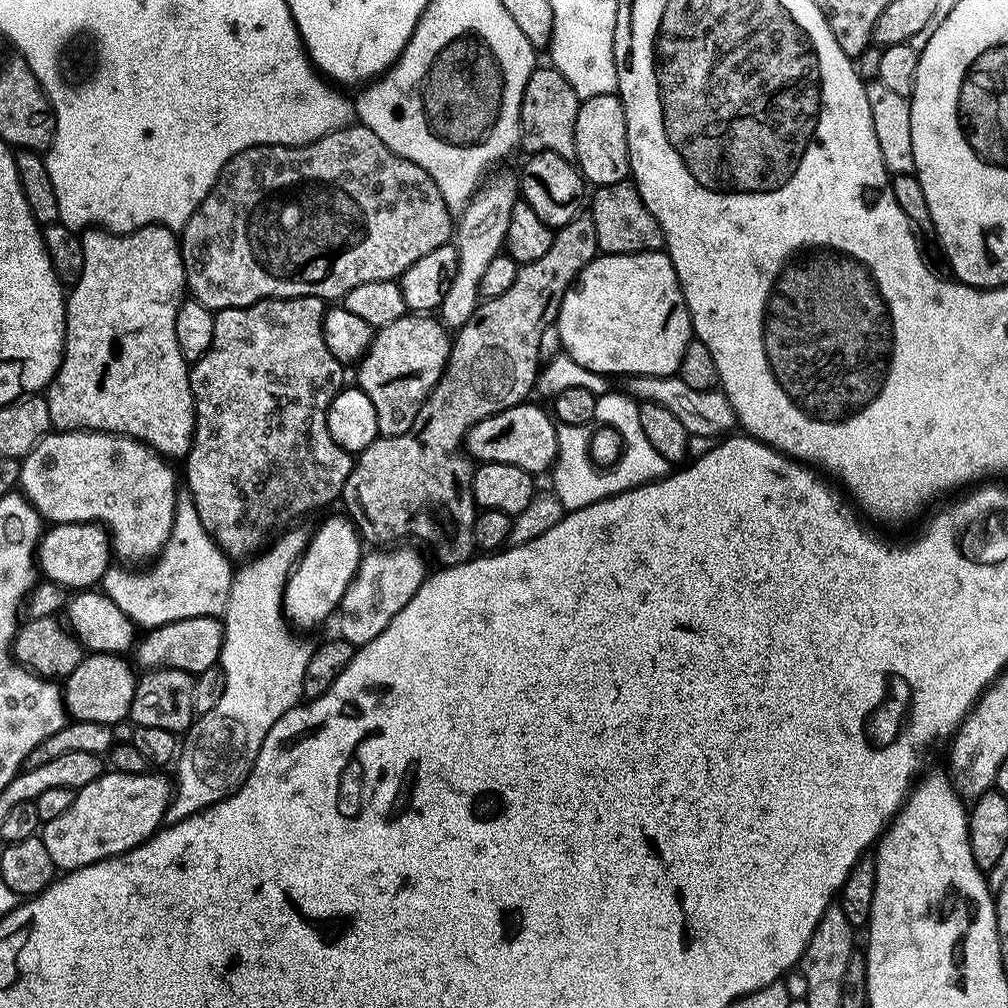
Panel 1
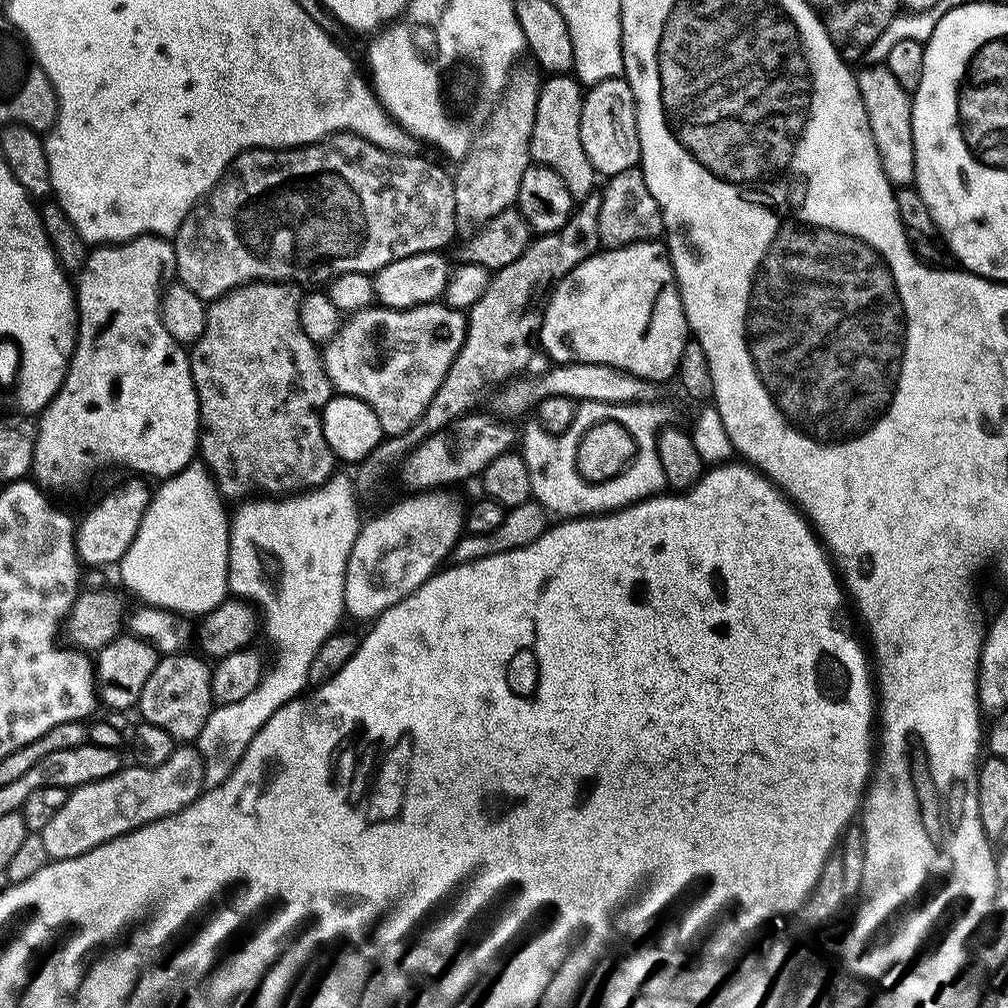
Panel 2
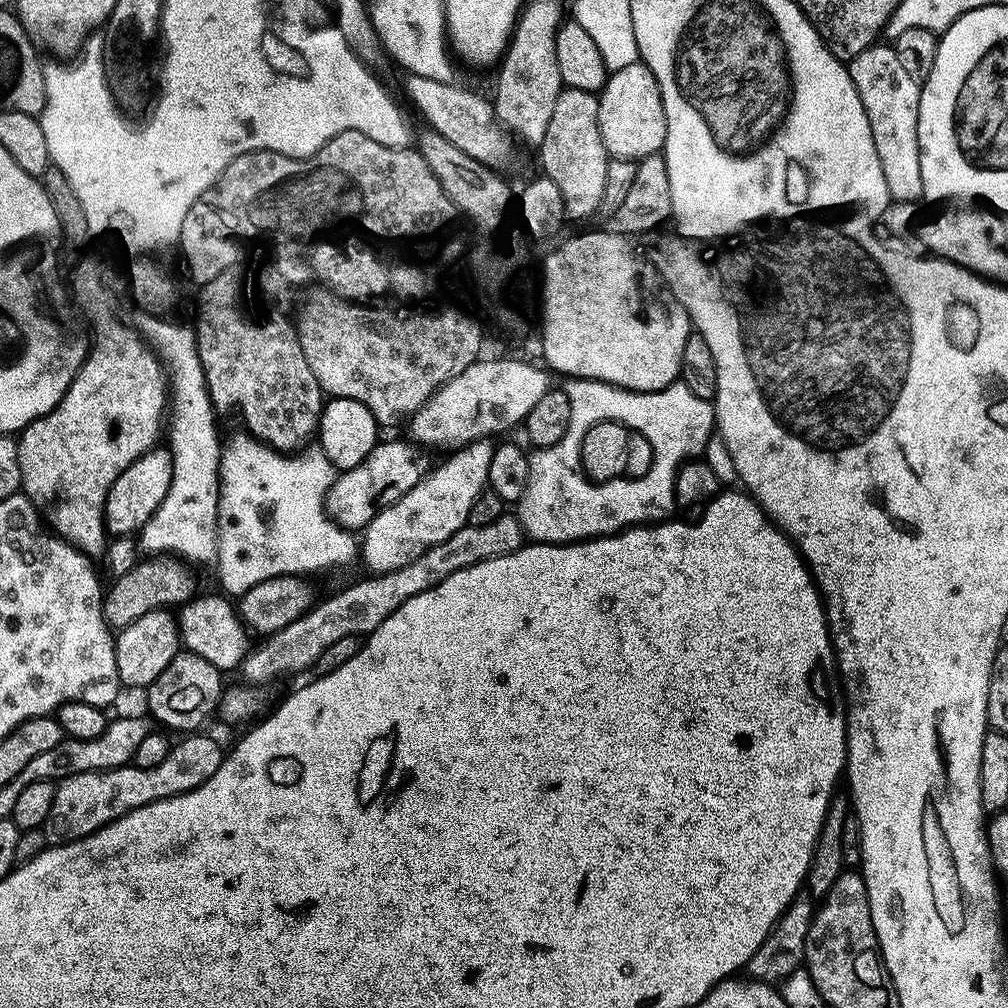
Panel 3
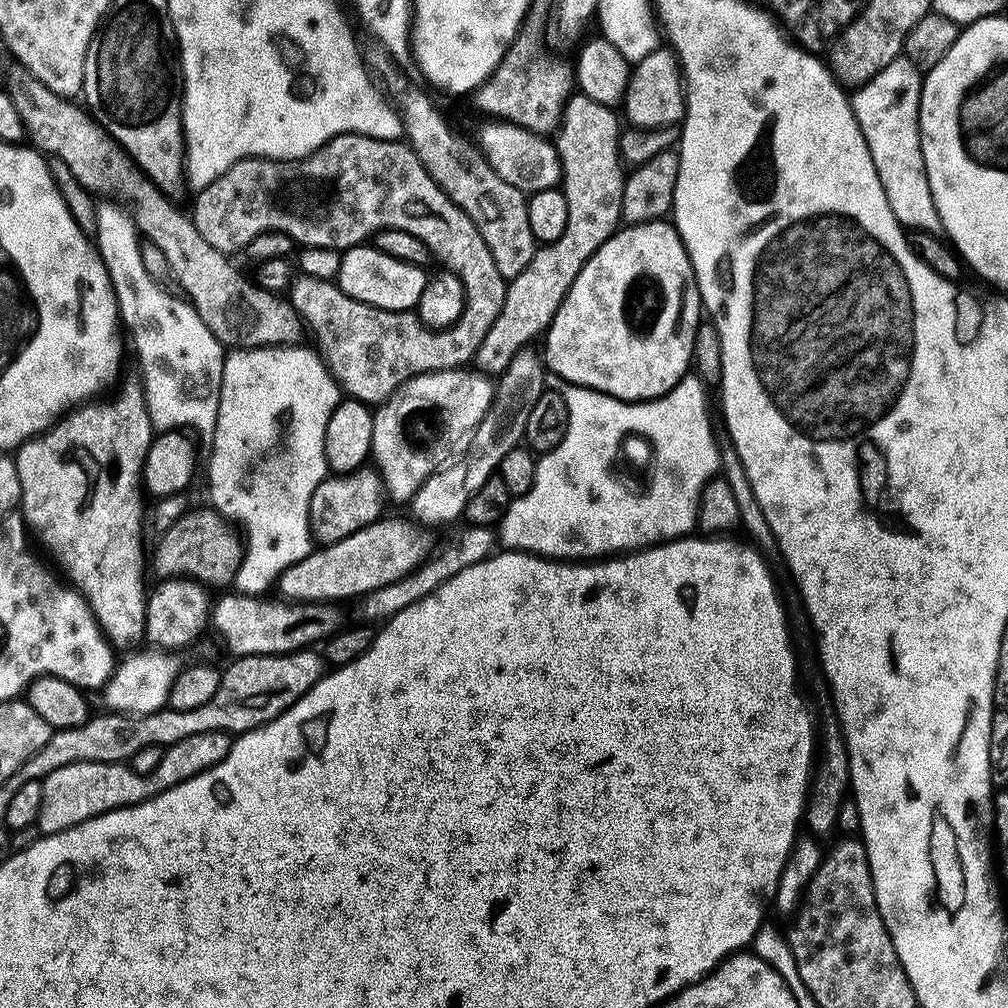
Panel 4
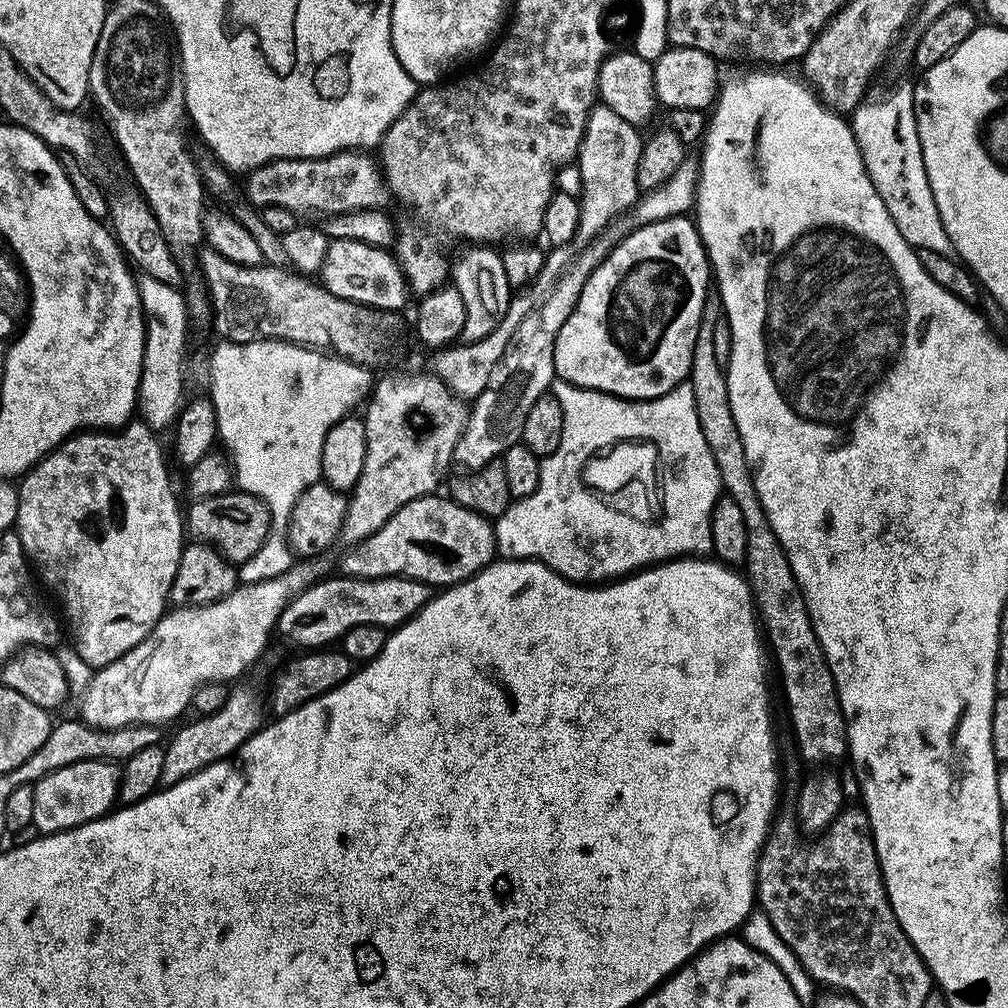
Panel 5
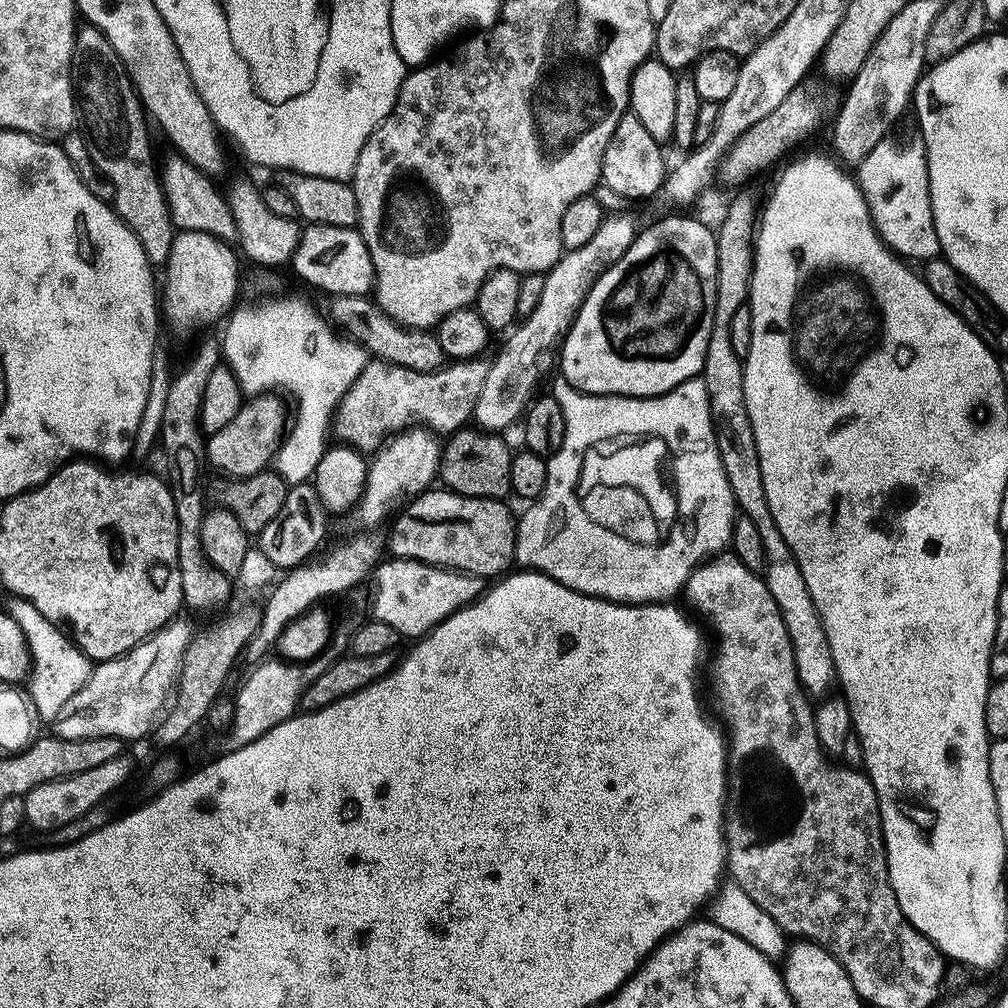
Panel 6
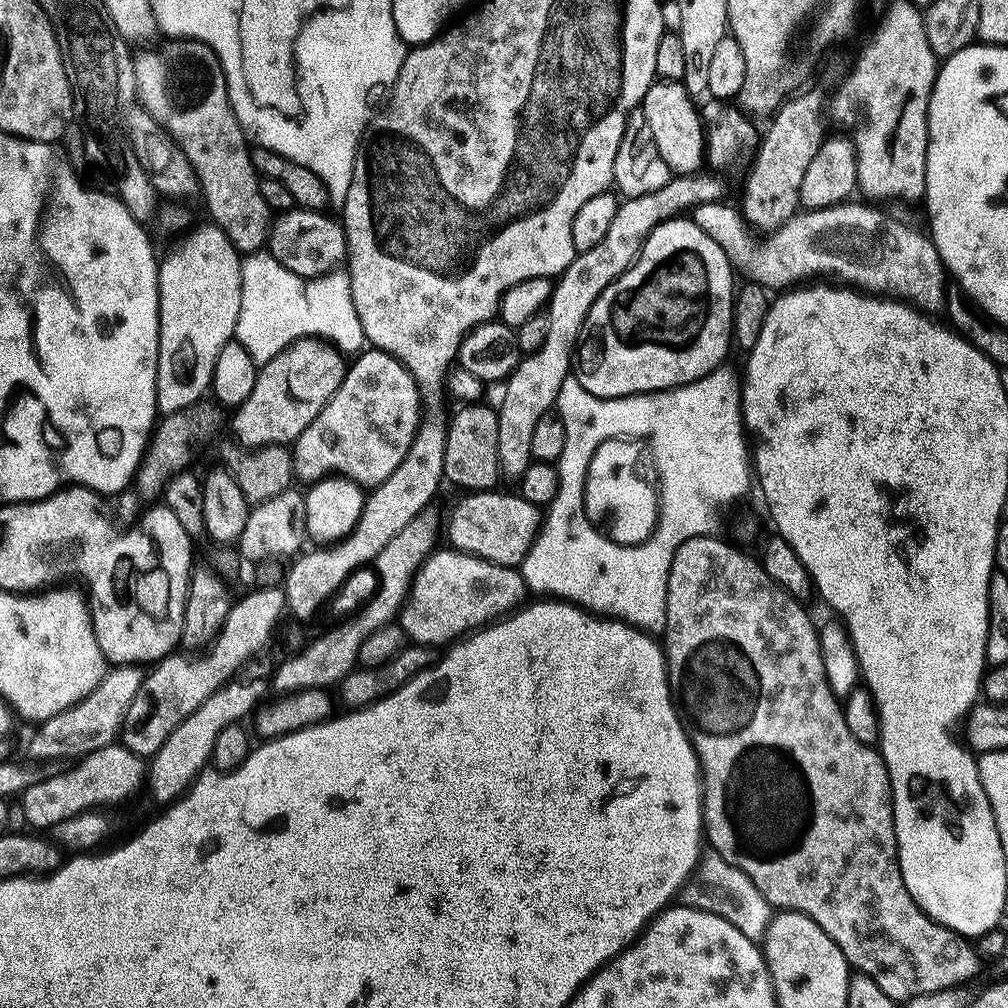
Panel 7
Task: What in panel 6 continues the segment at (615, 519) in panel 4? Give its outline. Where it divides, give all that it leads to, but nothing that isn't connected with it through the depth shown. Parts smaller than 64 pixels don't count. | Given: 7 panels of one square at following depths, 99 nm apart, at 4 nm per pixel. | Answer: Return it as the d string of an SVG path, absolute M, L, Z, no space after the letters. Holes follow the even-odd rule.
M560 378L557 379L556 389L554 389L554 395L556 400L562 406L562 410L566 414L566 442L555 454L548 460L548 485L546 490L540 499L535 501L531 505L532 508L524 517L520 520L520 536L524 540L528 540L531 536L540 535L540 541L536 544L536 553L533 554L532 560L534 563L535 571L543 572L544 575L550 577L552 580L557 580L562 586L566 586L570 590L580 592L583 596L597 596L600 600L609 600L612 604L654 604L663 601L665 598L676 598L672 596L681 595L682 589L687 585L688 577L700 567L701 564L713 559L717 554L723 553L725 549L732 543L732 527L736 524L738 519L738 509L736 507L736 499L734 498L734 490L730 486L730 482L726 478L726 470L722 466L722 458L720 457L720 451L716 445L716 426L712 423L712 407L708 401L708 391L704 385L703 379L697 378L694 380L687 380L682 386L678 386L672 392L668 392L665 396L650 396L647 398L633 398L630 396L589 396L586 392L579 392L577 388L571 387L567 380ZM632 418L650 418L650 424L644 424L642 422L642 428L648 430L648 426L652 428L652 418L654 418L654 432L662 434L668 438L668 442L676 448L674 452L678 452L678 478L680 478L680 492L682 492L682 512L684 516L680 518L680 514L676 516L676 526L672 526L672 536L670 536L670 542L660 542L660 546L654 546L654 544L642 544L640 540L624 540L624 542L638 542L638 546L652 546L650 550L640 550L640 548L624 548L624 558L622 558L622 548L610 548L610 544L618 544L618 540L610 540L610 542L602 542L602 544L608 544L606 548L600 548L598 542L580 542L578 534L580 530L584 528L584 517L580 510L576 510L576 504L574 504L574 494L576 491L574 488L574 470L578 470L580 466L580 458L582 458L582 450L590 444L590 442L596 442L596 434L620 434L620 432L636 432L636 424L632 424ZM564 514L569 515L566 518L566 522L562 522L562 516ZM574 514L575 519L570 520L570 516Z

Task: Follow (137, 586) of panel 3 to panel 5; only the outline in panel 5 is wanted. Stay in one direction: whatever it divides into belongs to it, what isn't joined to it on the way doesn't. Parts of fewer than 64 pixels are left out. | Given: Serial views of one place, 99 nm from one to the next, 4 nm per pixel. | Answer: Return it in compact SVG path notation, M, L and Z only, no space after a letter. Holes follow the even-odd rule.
M229 492L208 497L190 506L186 514L186 528L189 535L201 543L209 543L237 566L249 565L264 551L273 535L272 509L265 501L252 493Z

